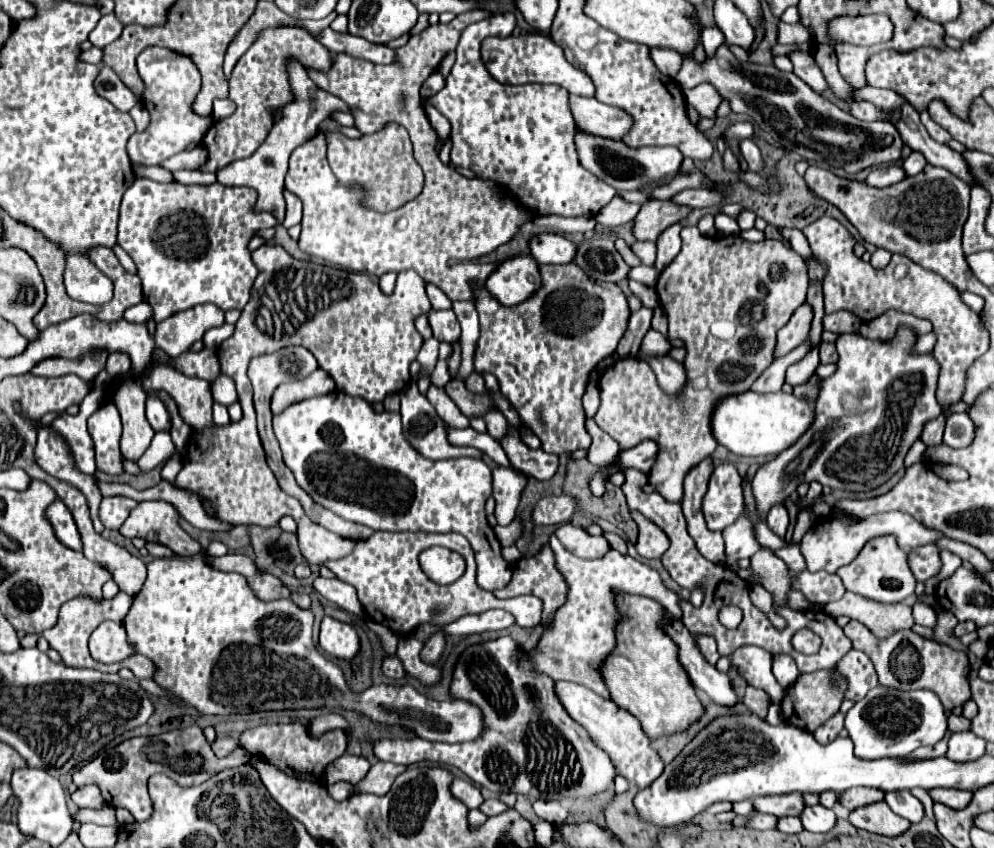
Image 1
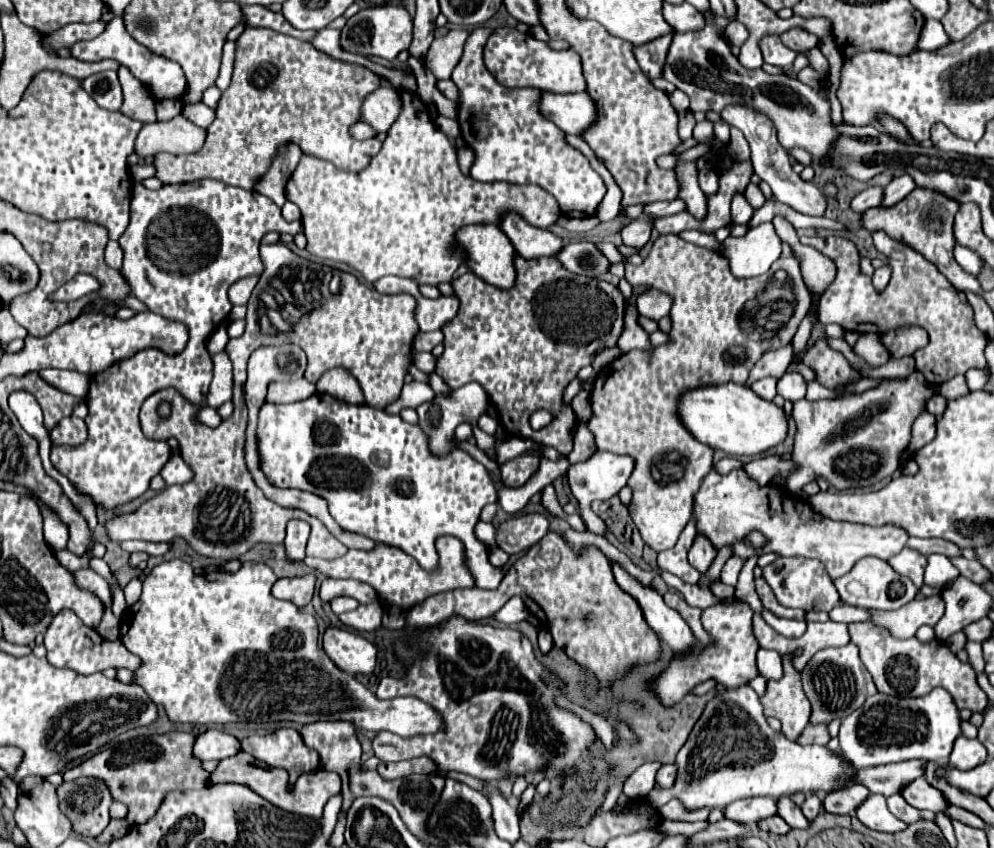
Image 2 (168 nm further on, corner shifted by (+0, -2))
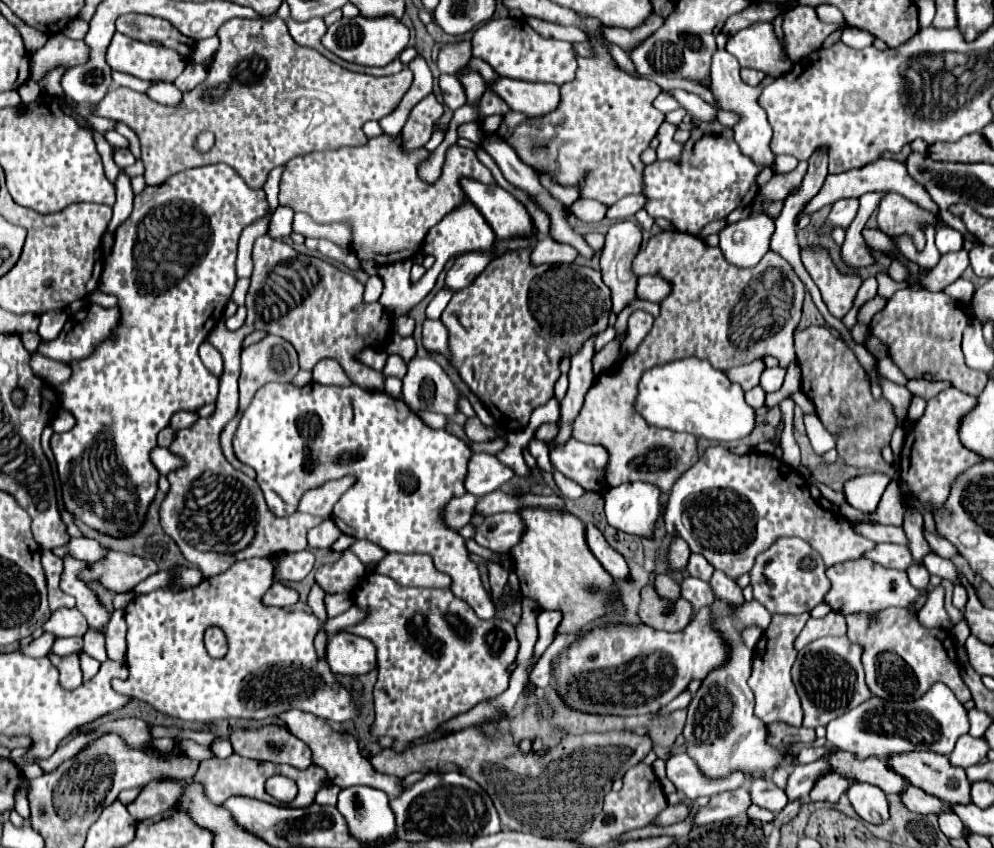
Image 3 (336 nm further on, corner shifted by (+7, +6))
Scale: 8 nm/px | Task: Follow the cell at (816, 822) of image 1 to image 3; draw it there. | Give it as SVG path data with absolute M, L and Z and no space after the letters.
M772 780L752 782L750 784L750 796L752 796L752 802L756 806L772 810L774 814L778 814L788 804L788 798L786 798L784 790L780 790Z

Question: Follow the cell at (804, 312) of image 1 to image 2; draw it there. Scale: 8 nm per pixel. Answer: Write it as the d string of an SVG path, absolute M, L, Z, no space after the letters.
M785 344L781 348L775 348L775 350L769 350L763 354L763 358L753 366L751 370L751 378L747 380L747 386L759 378L765 378L765 376L783 376L787 366L791 364L791 356L793 356L793 346L791 344Z

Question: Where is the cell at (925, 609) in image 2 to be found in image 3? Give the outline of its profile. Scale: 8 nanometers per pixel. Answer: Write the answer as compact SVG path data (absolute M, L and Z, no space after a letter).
M942 586L932 588L928 594L928 602L924 606L924 610L918 612L920 624L926 628L946 628L950 630L954 626L954 622L950 620L946 608L944 608L944 590Z

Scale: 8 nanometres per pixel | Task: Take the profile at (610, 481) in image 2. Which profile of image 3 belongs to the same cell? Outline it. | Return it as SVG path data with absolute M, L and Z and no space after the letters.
M570 438L568 442L550 448L550 460L558 472L562 472L566 478L578 482L586 492L594 492L598 488L604 488L604 462L608 462L602 446L582 444Z

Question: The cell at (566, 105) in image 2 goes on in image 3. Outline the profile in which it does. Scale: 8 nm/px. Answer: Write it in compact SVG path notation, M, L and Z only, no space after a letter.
M498 76L490 88L510 106L510 110L528 116L544 116L548 110L554 110L560 94L560 88L552 84L520 82L504 76Z

